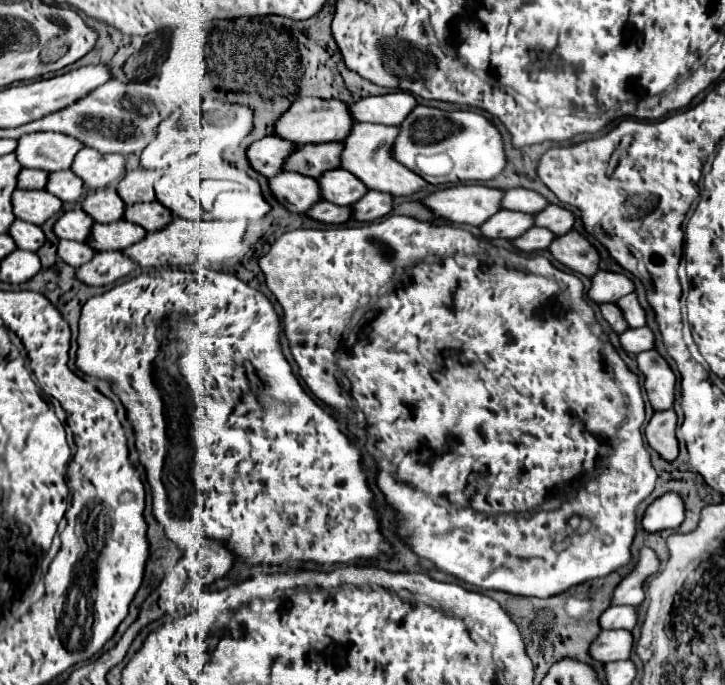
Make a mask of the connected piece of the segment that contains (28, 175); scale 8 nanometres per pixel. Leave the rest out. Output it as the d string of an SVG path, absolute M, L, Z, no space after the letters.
M22 170L18 174L18 188L24 188L24 190L40 190L46 186L46 172L42 170Z

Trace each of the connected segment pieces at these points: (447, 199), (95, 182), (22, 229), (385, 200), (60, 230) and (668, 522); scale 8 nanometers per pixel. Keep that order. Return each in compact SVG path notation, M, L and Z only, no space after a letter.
M458 184L434 192L424 198L424 204L446 222L480 226L502 210L498 206L498 202L502 202L502 194L504 190L488 188L484 184Z
M82 148L72 164L72 170L84 180L90 190L106 188L122 180L126 172L124 154L102 154L94 148Z
M16 220L12 226L10 226L10 232L8 232L16 246L22 248L22 250L30 250L30 252L38 252L38 248L44 244L46 236L44 236L44 230L36 224L30 224L30 222L20 222Z
M370 190L364 198L360 198L354 204L354 218L360 222L374 222L386 214L390 214L394 208L394 196L382 194Z
M74 208L74 210L66 210L58 218L58 222L54 224L54 232L58 238L86 242L94 224L96 224L94 218L88 218L88 214L82 208Z
M666 492L666 496L656 498L644 518L642 518L642 526L648 532L658 532L664 528L678 528L680 522L684 518L684 506L682 506L682 498L678 498L678 494L674 492Z

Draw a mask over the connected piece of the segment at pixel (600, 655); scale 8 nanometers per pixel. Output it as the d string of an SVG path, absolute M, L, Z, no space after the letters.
M602 630L598 640L592 642L590 654L604 664L614 660L628 660L632 654L634 636L630 630Z

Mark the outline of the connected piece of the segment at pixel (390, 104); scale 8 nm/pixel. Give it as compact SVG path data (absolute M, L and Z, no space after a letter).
M392 92L378 98L362 98L350 104L352 118L356 122L376 122L376 124L402 124L406 116L418 106L416 98L408 92Z

